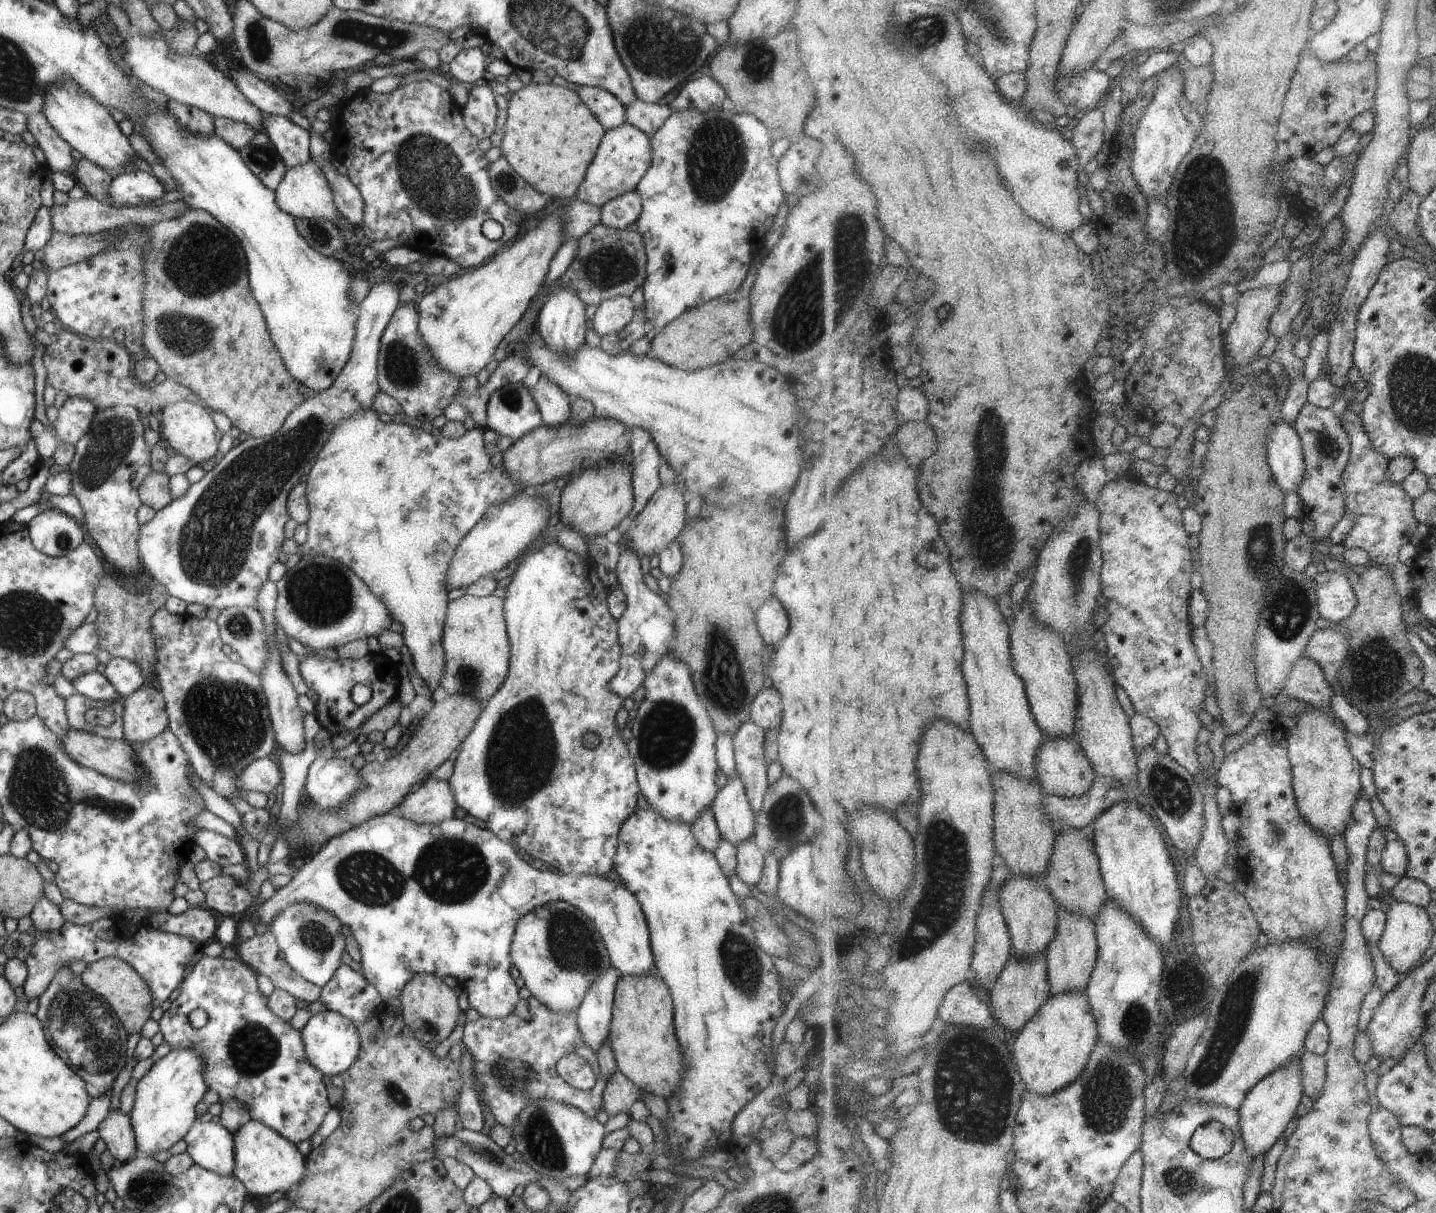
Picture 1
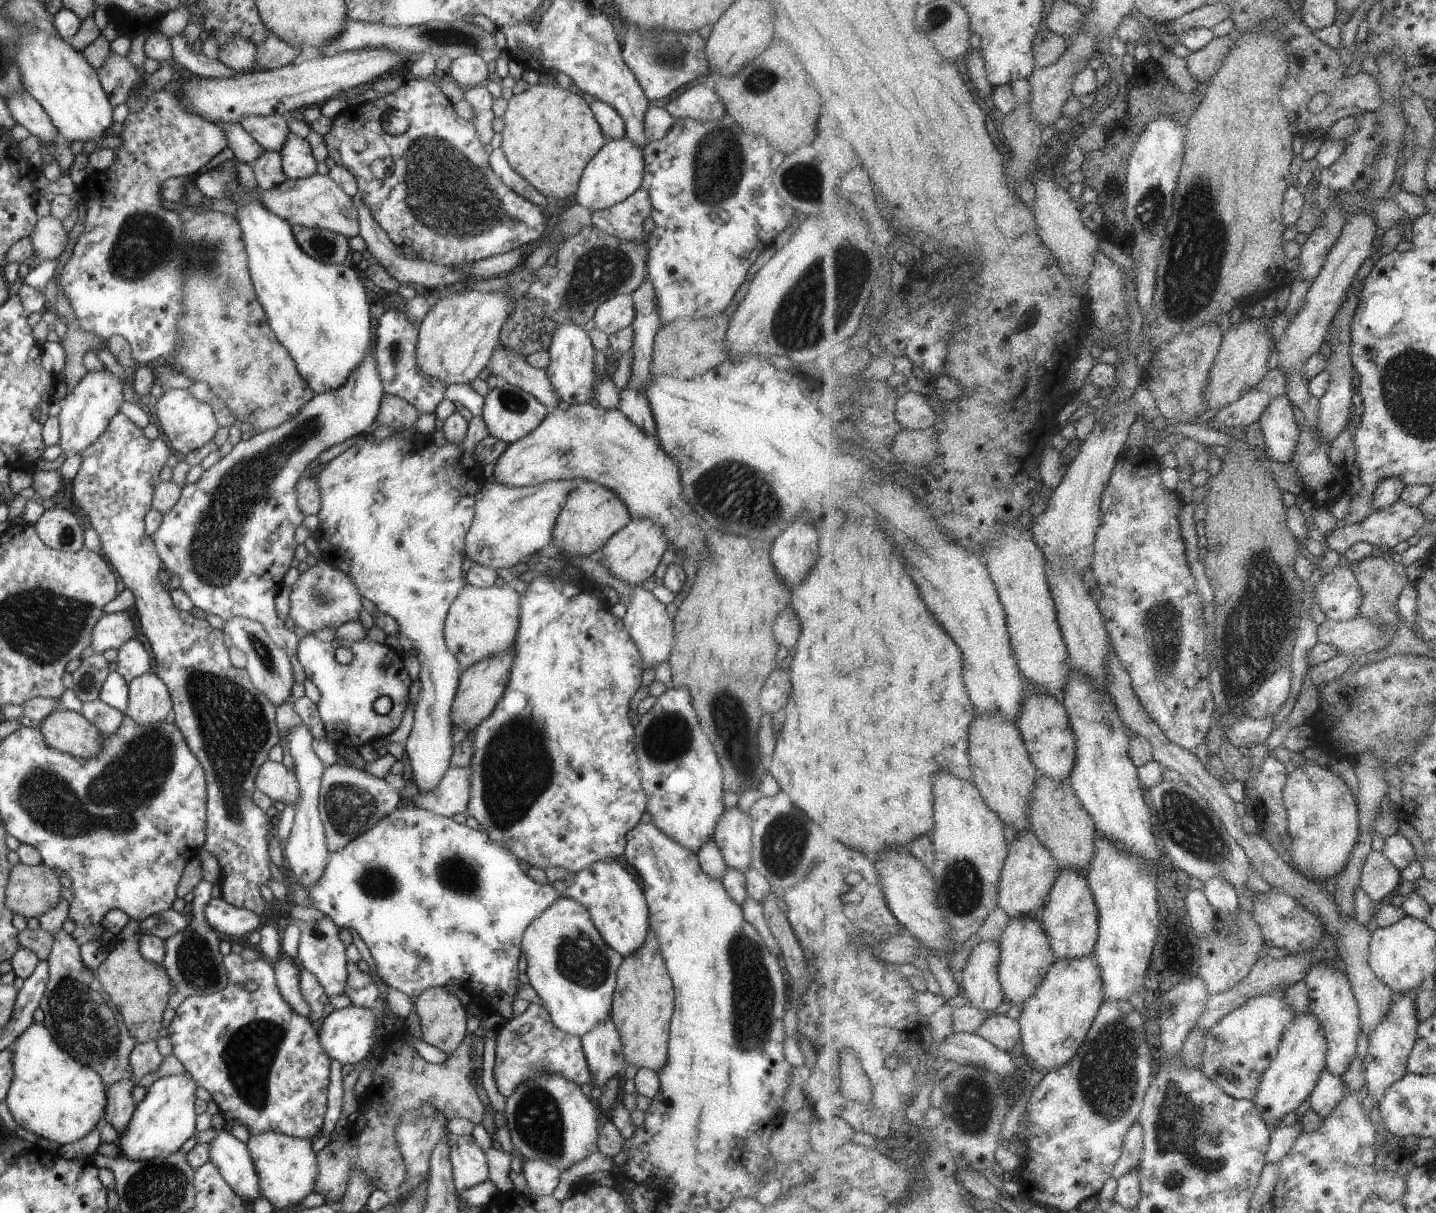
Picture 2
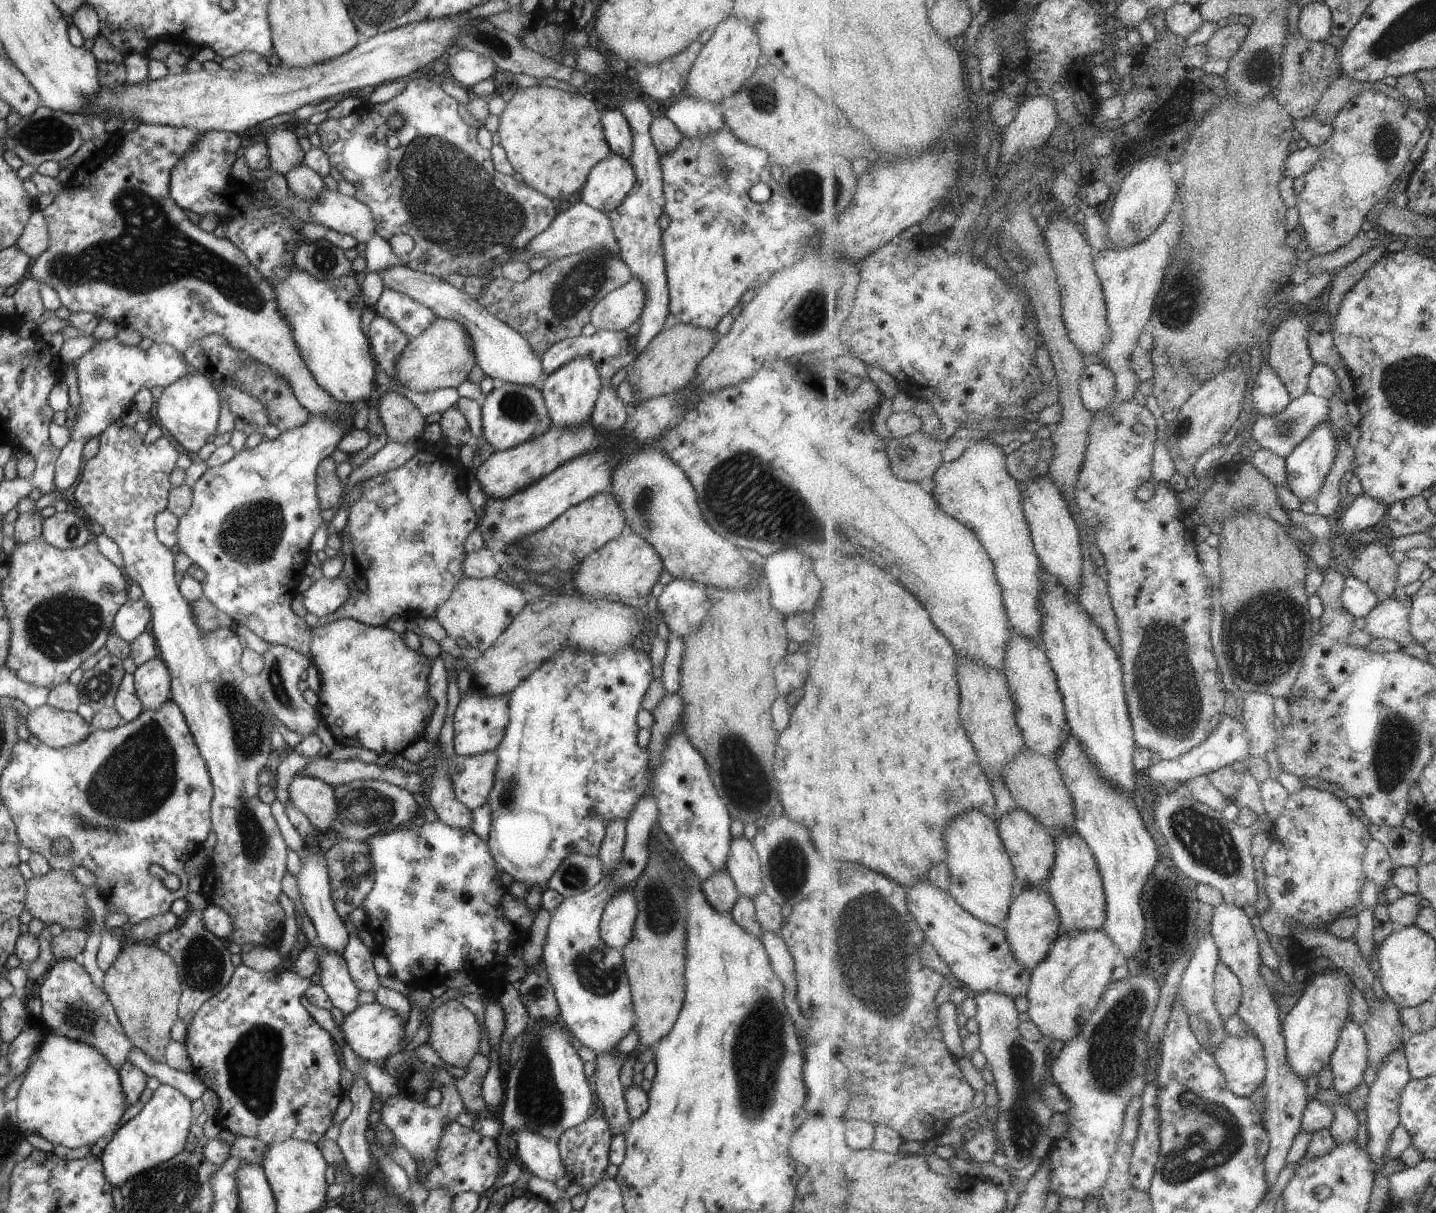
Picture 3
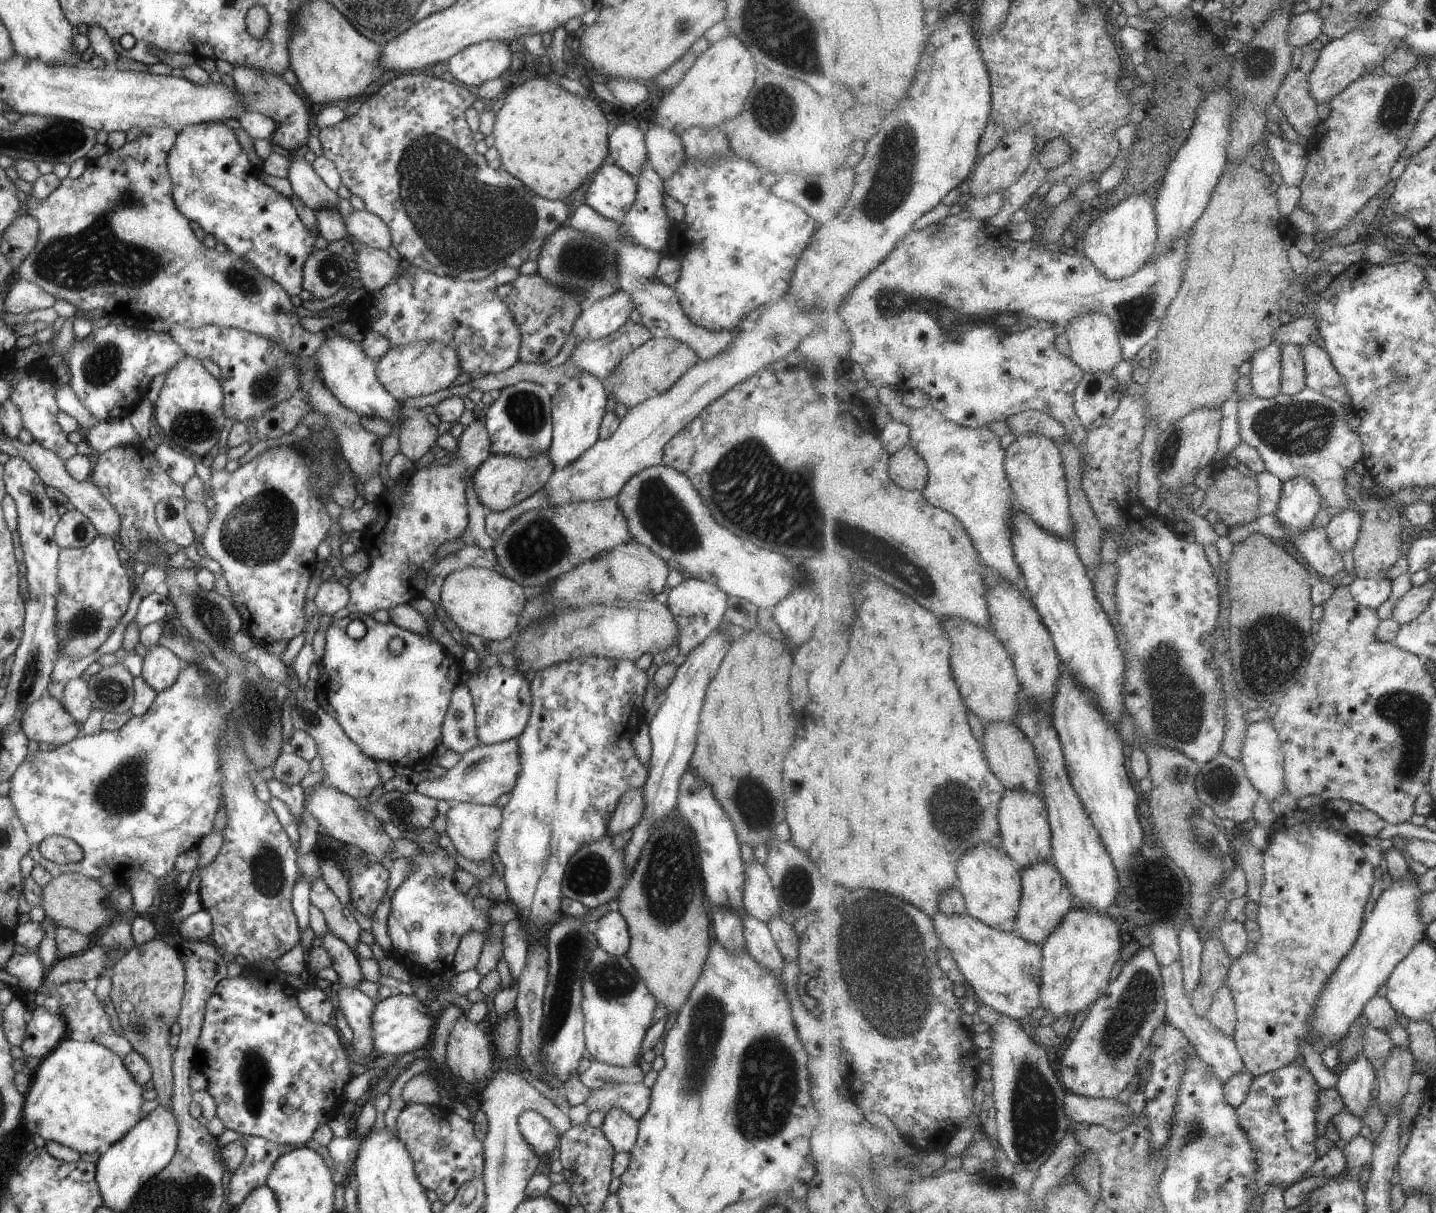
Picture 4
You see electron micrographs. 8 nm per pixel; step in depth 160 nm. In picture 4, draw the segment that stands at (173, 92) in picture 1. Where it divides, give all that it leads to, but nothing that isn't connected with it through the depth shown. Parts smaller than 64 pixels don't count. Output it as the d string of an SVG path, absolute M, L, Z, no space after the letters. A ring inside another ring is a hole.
M303 158L290 160L286 178L292 192L307 208L312 211L322 208L338 210L339 196L336 191L331 190Z

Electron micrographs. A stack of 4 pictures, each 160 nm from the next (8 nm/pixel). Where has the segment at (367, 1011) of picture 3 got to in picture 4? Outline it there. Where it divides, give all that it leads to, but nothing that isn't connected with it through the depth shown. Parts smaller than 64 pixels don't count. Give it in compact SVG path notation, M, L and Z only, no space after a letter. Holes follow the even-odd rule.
M396 992L374 1004L371 1015L372 1045L381 1054L394 1054L396 1057L412 1057L428 1048L433 1030L433 1018L427 1014L425 1005L415 995Z

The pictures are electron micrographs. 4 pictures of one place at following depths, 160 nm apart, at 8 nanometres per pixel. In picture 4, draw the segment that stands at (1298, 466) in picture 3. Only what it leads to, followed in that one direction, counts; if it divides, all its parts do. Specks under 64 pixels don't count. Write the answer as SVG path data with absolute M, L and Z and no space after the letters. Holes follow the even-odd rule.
M1297 477L1283 485L1275 515L1291 535L1300 535L1313 526L1322 507L1322 496L1314 483Z

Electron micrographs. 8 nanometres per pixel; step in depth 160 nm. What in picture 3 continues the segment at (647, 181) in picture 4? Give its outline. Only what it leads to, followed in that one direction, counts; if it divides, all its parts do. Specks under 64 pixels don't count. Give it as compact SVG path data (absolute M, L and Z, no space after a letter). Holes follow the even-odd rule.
M637 100L630 102L618 101L619 111L627 119L631 136L631 150L628 161L635 173L635 184L618 207L606 213L611 221L612 231L620 250L620 259L627 265L630 273L635 275L645 289L645 300L639 316L639 326L635 331L634 358L643 347L662 329L668 313L668 290L666 287L666 269L661 244L661 228L657 224L663 212L664 198L662 195L662 174L658 163L658 154L650 137L652 121L649 110Z

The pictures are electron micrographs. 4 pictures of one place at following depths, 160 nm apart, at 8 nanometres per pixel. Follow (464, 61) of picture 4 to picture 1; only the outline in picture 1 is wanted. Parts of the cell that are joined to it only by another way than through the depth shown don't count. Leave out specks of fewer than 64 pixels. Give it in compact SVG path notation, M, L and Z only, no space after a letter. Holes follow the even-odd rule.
M485 48L463 49L449 62L447 78L469 87L475 80L479 80L486 70Z

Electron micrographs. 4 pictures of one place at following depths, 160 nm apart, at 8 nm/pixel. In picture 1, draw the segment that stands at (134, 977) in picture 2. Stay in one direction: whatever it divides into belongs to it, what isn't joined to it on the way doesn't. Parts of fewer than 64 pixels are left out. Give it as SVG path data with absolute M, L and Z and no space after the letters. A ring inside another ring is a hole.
M105 957L87 963L80 977L88 991L111 1007L113 1014L119 1019L128 1035L139 1033L141 1026L150 1018L150 1012L153 1010L152 996L144 980L132 970L131 965L117 957Z

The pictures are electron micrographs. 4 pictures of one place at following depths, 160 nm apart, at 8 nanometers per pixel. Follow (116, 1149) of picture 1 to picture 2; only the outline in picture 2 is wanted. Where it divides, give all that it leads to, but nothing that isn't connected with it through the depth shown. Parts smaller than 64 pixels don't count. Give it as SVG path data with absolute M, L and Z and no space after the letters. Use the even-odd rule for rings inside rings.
M126 1075L106 1088L105 1114L103 1114L101 1120L104 1120L105 1124L109 1124L117 1132L117 1139L121 1138L123 1128L127 1128L127 1122L131 1120L131 1116L135 1111L131 1089L136 1084L137 1082Z

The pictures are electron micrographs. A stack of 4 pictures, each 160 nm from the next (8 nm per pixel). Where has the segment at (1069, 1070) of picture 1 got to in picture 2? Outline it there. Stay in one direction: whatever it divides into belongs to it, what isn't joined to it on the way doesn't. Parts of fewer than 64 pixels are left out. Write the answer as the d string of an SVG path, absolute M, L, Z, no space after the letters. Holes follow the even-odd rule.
M1089 954L1087 958L1056 961L1051 966L1049 974L1043 979L1042 985L1038 986L1037 992L1021 1004L1018 1021L1022 1032L1022 1044L1019 1052L1029 1060L1031 1068L1043 1070L1044 1076L1051 1070L1059 1070L1061 1066L1067 1066L1085 1044L1104 1001L1101 968L1098 962L1095 962L1094 954Z

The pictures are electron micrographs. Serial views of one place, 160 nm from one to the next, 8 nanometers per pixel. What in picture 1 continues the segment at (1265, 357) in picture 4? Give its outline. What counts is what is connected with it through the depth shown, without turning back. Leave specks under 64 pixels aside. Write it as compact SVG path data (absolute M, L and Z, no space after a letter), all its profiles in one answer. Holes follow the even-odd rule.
M1280 418L1267 444L1274 479L1285 492L1297 493L1306 471L1304 448L1297 429Z

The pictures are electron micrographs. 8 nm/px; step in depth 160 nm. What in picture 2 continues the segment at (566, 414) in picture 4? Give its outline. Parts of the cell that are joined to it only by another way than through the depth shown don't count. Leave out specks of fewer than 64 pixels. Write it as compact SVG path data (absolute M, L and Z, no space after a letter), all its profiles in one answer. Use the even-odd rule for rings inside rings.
M573 322L557 324L551 332L551 341L546 349L548 364L544 372L561 403L564 406L588 403L591 384L593 384L593 378L596 375L593 367L594 349L587 332L581 326L575 326Z

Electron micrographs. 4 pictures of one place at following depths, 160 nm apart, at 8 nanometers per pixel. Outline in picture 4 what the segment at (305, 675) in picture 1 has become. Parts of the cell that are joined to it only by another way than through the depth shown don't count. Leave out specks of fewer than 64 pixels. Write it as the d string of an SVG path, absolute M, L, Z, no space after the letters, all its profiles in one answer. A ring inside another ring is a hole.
M348 613L347 616L341 619L335 619L331 621L331 624L326 628L324 637L324 652L317 663L319 671L316 680L314 700L327 714L330 714L337 721L337 724L339 724L343 729L346 737L350 741L353 741L365 756L372 758L374 761L385 760L385 762L388 762L391 766L410 766L413 768L415 765L421 764L422 761L425 761L430 755L435 755L441 749L440 728L445 711L449 706L451 695L454 693L456 687L461 684L461 682L458 682L460 680L460 675L465 672L462 668L461 660L456 659L451 653L449 653L449 651L445 650L444 646L427 635L415 634L410 630L393 624L391 621L386 623L377 622L369 617L369 615ZM351 620L359 620L359 622L363 623L363 626L365 627L363 637L359 639L351 639L347 636L345 633L345 626L347 626ZM391 638L399 638L403 645L402 651L396 656L391 654L387 649L387 642L389 642Z

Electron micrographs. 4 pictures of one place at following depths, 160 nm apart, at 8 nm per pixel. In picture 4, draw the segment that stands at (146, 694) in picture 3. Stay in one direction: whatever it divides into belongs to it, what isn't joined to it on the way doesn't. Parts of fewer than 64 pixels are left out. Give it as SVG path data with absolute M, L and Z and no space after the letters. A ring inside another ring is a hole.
M153 645L142 658L140 676L156 694L165 690L177 678L187 663L161 645Z

